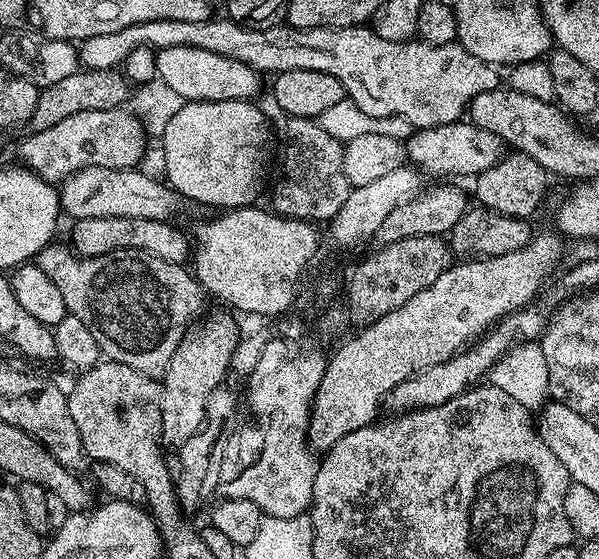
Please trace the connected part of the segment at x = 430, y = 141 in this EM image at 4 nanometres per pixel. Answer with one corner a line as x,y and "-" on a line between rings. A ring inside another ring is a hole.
469,122
441,124
435,128
420,128
411,131
409,134
411,135
410,141
407,139
404,144
405,159
427,177
454,178
450,176
467,176
467,178
473,178
484,170
488,170
504,155
503,142
500,138
496,138
496,134
491,134
488,130
480,130
480,126

